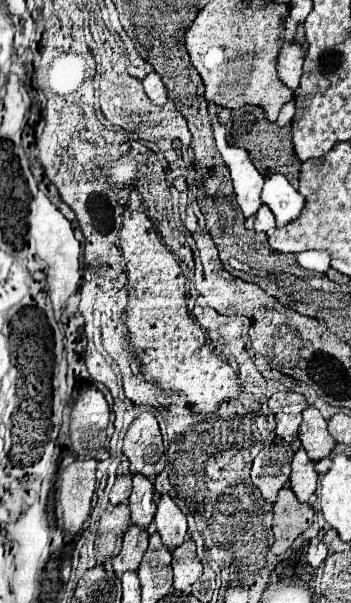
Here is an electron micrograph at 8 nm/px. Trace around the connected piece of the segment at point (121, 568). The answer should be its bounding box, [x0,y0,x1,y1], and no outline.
[113,526,149,576]

